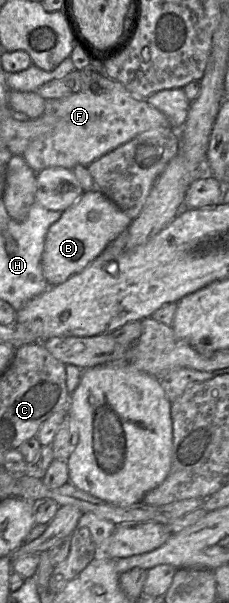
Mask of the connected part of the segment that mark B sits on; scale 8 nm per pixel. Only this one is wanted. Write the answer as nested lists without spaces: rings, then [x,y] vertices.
[[[99,189],[83,192],[48,229],[41,257],[46,281],[50,286],[59,285],[83,270],[111,241],[128,229],[132,220]]]

